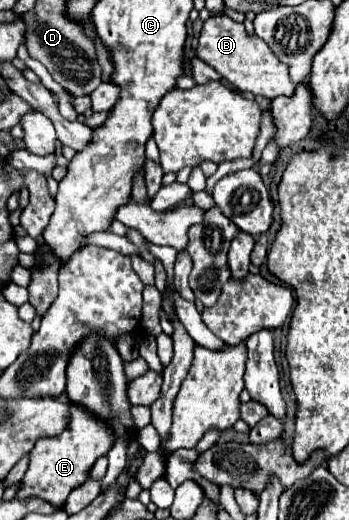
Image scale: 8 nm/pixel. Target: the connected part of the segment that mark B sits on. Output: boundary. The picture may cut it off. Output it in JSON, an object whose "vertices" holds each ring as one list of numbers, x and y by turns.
{"vertices":[[210,16,206,20,196,54,200,60,220,72,224,80,228,80,242,92,252,92,254,96,272,100,276,96,292,96,296,90,296,84,288,76,288,64,280,62,262,38,258,38,256,34,248,34,244,24,234,22,228,16]]}

